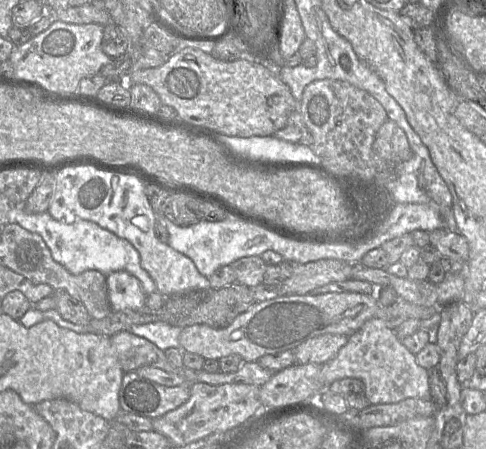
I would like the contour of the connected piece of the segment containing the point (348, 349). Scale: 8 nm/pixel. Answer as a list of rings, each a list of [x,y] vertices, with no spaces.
[[[371,318],[348,337],[335,357],[322,365],[320,383],[323,391],[336,380],[358,378],[364,383],[363,394],[370,404],[390,404],[407,398],[431,399],[429,372],[418,365],[415,355],[401,343],[387,322]]]

